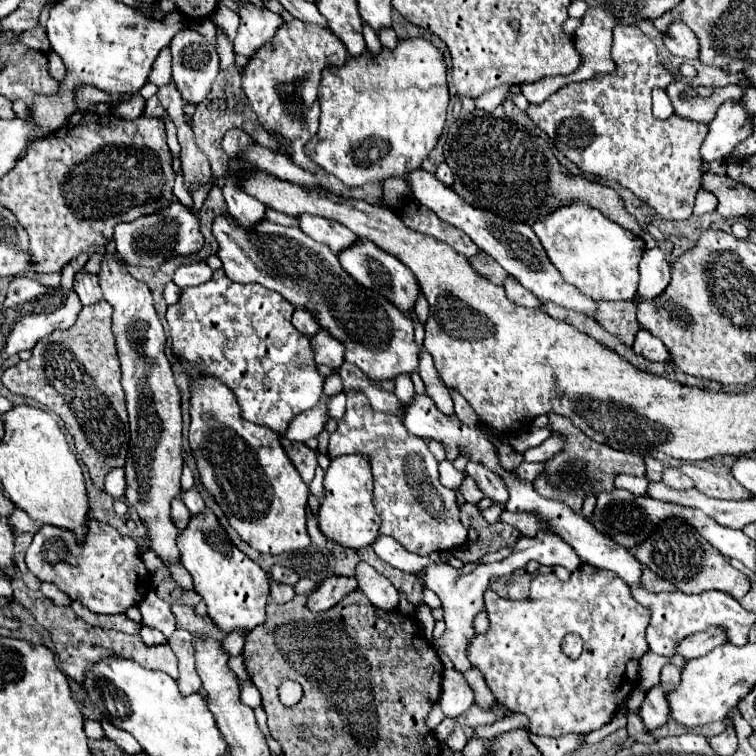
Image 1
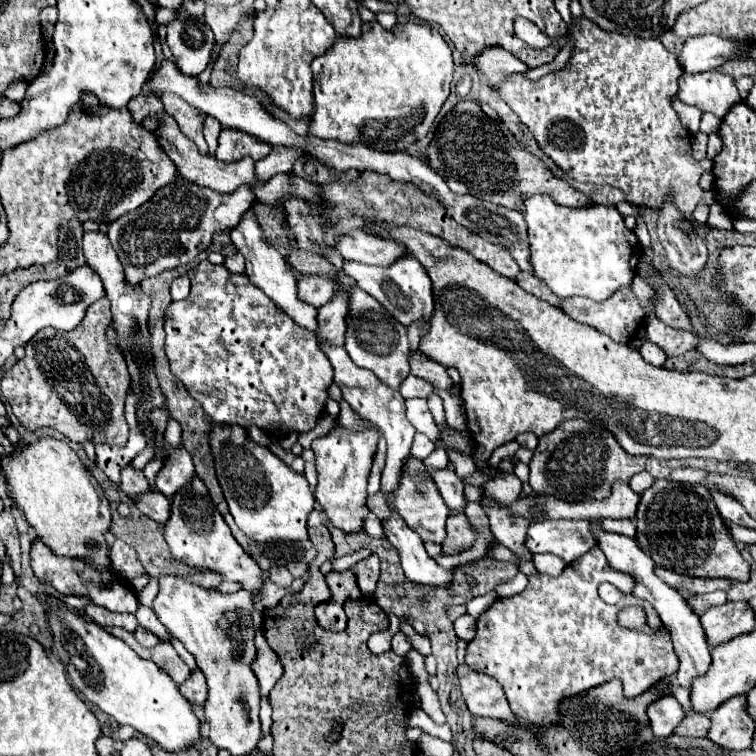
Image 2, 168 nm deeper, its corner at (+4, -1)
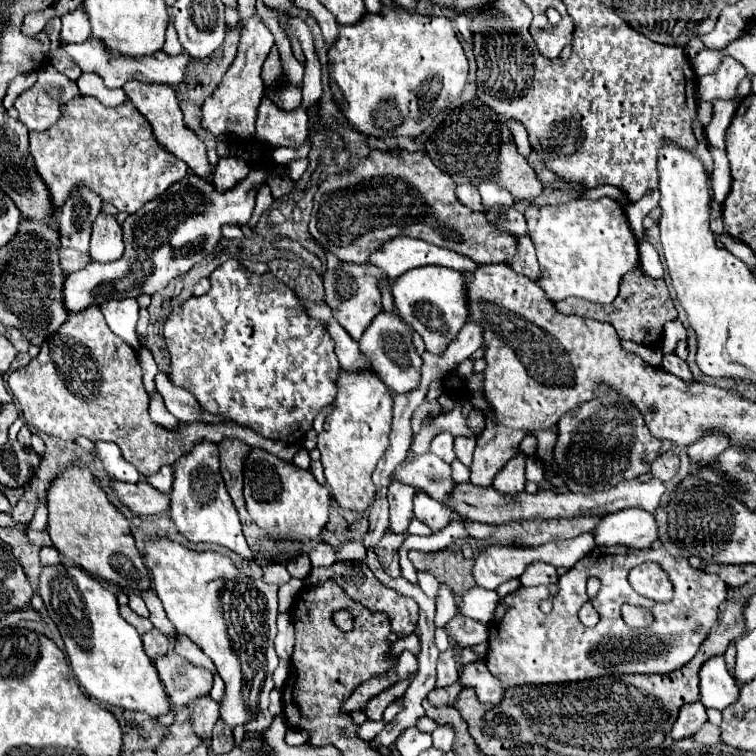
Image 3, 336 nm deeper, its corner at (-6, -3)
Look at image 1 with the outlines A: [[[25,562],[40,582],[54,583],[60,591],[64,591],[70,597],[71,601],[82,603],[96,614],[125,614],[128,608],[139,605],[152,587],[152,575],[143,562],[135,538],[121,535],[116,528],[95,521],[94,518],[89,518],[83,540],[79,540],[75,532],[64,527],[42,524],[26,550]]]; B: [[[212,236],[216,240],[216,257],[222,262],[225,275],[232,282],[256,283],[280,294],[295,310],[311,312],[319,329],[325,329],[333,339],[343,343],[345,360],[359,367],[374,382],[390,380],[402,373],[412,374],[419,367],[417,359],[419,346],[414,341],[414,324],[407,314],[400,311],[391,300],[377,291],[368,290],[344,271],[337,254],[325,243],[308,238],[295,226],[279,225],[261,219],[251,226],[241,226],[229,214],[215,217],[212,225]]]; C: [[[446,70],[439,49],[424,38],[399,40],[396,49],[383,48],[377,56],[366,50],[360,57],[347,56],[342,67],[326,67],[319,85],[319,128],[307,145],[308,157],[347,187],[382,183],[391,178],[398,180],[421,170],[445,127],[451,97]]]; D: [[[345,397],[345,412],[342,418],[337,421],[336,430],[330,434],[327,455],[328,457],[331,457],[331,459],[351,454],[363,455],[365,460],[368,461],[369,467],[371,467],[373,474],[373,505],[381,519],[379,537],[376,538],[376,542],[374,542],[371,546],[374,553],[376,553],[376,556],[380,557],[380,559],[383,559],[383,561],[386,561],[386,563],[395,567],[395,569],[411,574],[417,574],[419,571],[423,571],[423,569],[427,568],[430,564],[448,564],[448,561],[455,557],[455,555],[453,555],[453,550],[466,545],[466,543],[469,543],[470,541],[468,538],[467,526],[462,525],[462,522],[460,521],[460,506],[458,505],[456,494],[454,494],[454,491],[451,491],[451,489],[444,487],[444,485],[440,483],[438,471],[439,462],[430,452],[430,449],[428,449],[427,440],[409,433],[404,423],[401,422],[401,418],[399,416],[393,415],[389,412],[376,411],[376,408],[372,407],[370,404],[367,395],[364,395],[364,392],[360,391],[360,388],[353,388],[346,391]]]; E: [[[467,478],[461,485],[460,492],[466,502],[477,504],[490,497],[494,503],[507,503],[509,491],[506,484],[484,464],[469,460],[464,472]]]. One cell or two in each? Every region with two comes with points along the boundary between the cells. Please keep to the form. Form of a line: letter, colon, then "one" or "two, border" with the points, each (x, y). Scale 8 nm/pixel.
A: one
B: one
C: one
D: two, border (380, 534), (391, 536), (403, 548), (420, 555), (441, 550), (452, 551)
E: two, border (467, 478), (470, 477), (485, 496)

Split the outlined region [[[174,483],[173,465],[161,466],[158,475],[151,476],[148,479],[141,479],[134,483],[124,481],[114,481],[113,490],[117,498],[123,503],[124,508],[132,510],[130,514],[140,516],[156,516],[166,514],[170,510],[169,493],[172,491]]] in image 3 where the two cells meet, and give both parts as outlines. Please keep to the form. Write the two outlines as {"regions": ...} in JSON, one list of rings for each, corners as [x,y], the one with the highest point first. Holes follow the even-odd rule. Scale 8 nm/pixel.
{"regions":[[[[173,465],[161,466],[158,475],[151,476],[151,478],[147,479],[147,482],[160,490],[160,492],[170,493],[174,483]]],[[[147,479],[134,483],[114,481],[113,488],[124,508],[132,510],[132,515],[156,516],[170,510],[169,493],[160,492],[147,482]]]]}

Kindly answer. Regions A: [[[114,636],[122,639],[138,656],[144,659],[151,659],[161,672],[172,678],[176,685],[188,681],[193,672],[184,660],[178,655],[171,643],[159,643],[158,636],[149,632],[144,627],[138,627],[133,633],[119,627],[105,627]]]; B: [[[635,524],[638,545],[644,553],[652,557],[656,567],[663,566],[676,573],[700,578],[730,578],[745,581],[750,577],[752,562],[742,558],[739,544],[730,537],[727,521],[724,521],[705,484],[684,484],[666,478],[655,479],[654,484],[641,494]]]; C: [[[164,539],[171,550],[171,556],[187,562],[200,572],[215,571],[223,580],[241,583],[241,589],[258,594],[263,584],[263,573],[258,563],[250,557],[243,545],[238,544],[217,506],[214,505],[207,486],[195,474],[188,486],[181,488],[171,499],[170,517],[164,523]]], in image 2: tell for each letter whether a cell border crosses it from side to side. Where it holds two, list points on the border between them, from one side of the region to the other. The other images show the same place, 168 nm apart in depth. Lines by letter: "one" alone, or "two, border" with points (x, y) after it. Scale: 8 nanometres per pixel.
A: two, border (133, 632), (135, 639), (144, 647), (151, 648), (156, 643), (159, 643)
B: one
C: one

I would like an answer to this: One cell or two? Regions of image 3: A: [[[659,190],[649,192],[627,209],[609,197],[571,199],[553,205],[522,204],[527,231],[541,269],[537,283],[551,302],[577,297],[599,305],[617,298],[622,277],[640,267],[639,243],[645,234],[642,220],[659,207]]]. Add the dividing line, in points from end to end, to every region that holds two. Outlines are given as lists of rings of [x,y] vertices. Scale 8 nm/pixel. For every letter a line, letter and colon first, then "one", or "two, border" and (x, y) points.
A: two, border (625, 209), (630, 228), (639, 242)

